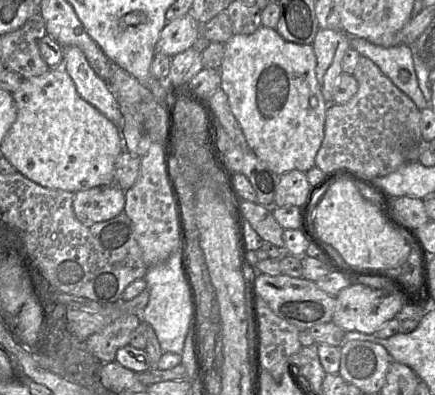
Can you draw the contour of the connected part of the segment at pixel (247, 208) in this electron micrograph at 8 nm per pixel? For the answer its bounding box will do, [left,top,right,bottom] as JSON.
[237,196,284,249]

